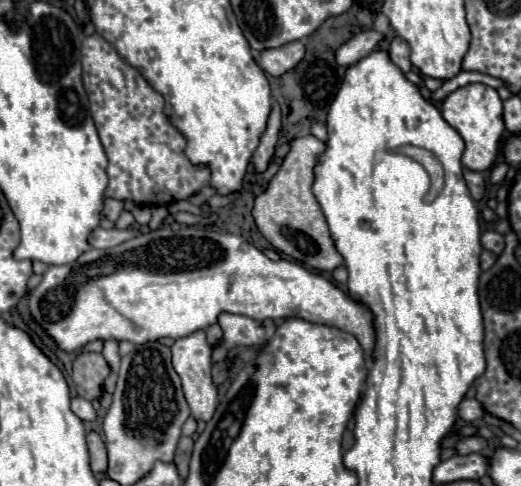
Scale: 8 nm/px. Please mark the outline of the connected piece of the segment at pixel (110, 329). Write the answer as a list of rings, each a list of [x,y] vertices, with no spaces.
[[[161,226],[115,248],[91,248],[89,252],[81,254],[75,264],[49,266],[43,274],[41,284],[29,296],[29,312],[33,320],[47,332],[47,336],[51,336],[65,352],[79,352],[85,344],[93,340],[127,340],[133,344],[145,344],[161,338],[177,340],[197,330],[205,330],[211,324],[217,324],[217,318],[223,312],[243,314],[259,322],[267,318],[301,318],[315,324],[335,326],[343,332],[353,334],[367,354],[371,354],[375,342],[373,316],[369,316],[369,310],[363,304],[353,302],[341,288],[337,288],[321,274],[313,274],[295,262],[273,262],[237,234],[193,226],[183,226],[181,230]]]

